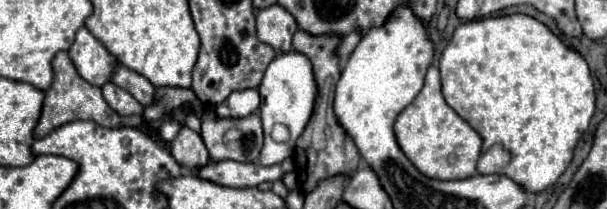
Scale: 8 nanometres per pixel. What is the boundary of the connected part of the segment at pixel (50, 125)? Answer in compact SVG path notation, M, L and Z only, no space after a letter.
M60 51L54 61L52 61L52 67L54 67L54 83L52 87L46 91L46 97L44 97L44 107L42 107L42 117L38 121L38 127L34 131L34 137L36 139L42 139L46 137L50 131L54 131L56 127L64 125L64 123L70 123L70 121L78 121L78 119L90 119L90 121L96 121L100 123L102 127L140 127L142 125L142 117L140 115L130 115L130 117L122 117L118 115L108 103L106 99L102 97L102 89L84 81L70 55L66 51Z

